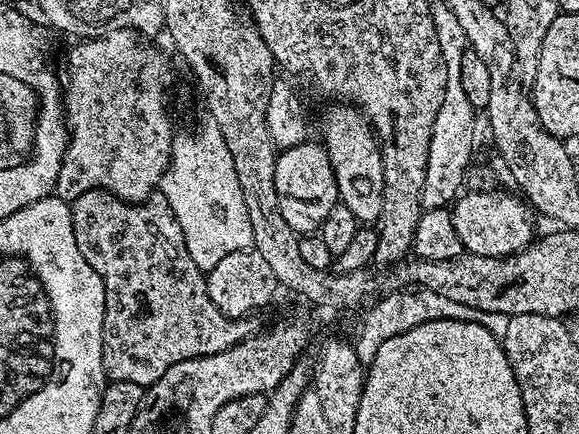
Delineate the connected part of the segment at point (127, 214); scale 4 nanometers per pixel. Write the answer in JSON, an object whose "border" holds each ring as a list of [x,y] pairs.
{"border":[[[89,190],[72,203],[76,244],[92,268],[102,275],[106,285],[106,307],[102,329],[102,366],[110,382],[131,382],[144,388],[151,386],[168,368],[184,360],[203,358],[224,352],[255,333],[256,326],[249,317],[229,318],[208,296],[206,274],[188,256],[184,232],[160,192],[155,192],[145,202],[137,204],[117,198],[109,190]]]}

